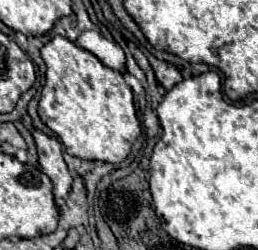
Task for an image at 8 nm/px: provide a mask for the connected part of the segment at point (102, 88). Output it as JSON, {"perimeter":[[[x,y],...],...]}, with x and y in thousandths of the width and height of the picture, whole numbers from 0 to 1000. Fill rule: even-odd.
{"perimeter":[[[205,144],[159,192],[159,224],[182,256],[182,296],[151,400],[151,464],[229,544],[260,616],[329,640],[477,648],[547,536],[516,368],[477,296],[244,144]]]}

